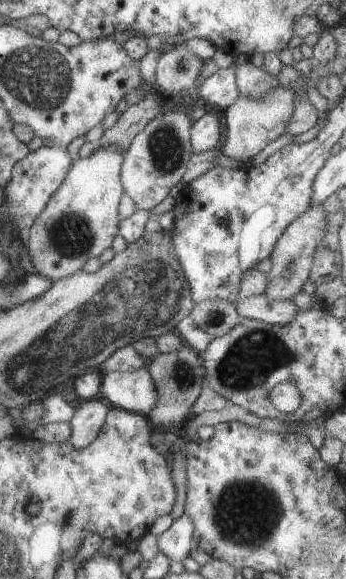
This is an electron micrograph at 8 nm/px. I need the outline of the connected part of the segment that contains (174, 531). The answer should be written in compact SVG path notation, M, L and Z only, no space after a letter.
M182 515L173 520L164 532L156 536L159 551L166 555L168 561L181 562L190 551L193 542L192 521Z

